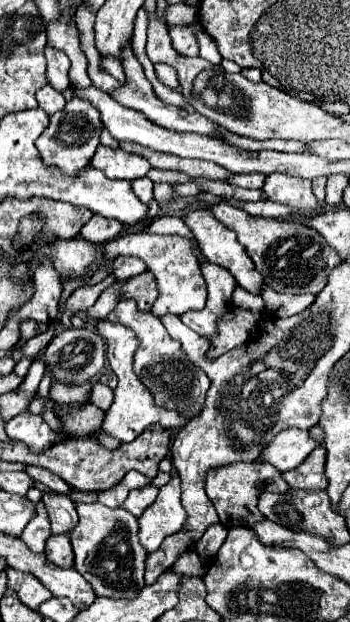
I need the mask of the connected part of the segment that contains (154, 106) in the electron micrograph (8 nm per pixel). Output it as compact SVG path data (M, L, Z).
M130 45L124 47L124 53L122 53L122 65L124 65L124 71L126 71L126 83L120 85L118 89L114 89L114 93L110 93L116 101L124 103L124 107L130 107L130 109L136 109L140 113L144 113L152 123L160 125L160 127L166 127L166 129L172 129L172 131L194 131L194 133L202 133L202 135L210 135L210 137L216 137L216 125L212 121L208 121L206 117L202 117L200 113L186 113L184 109L180 107L172 107L172 105L166 105L162 103L154 91L152 91L152 85L148 83L148 79L144 77L144 71L142 71L142 65L136 61Z

